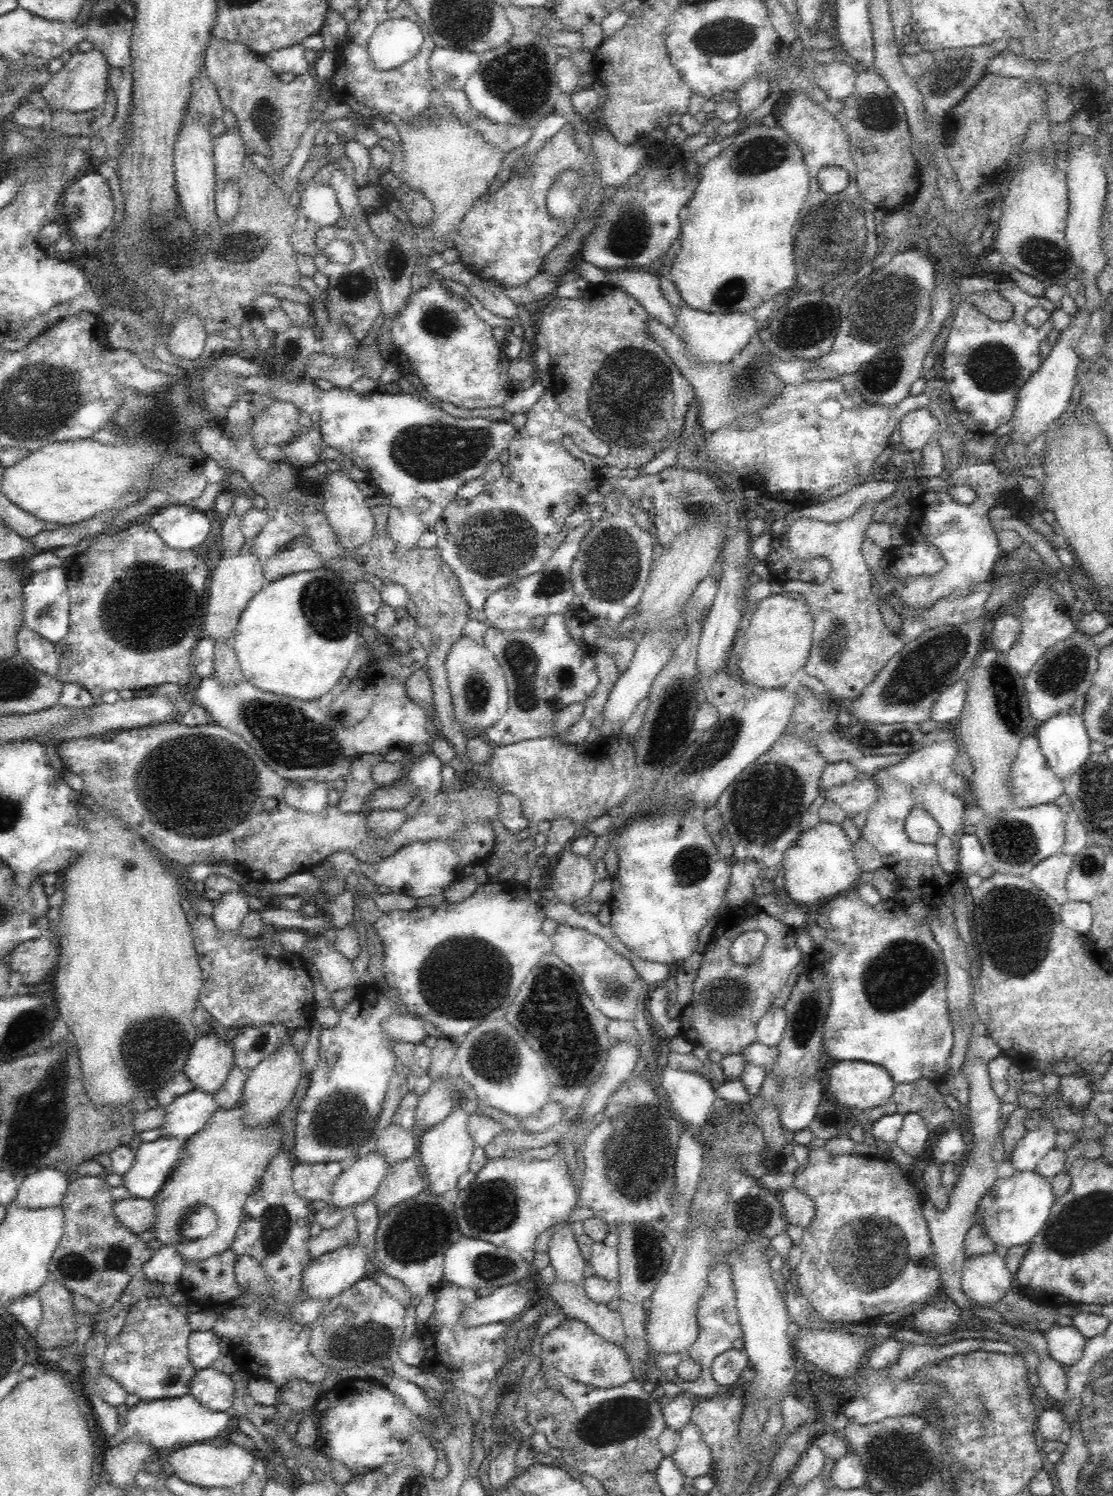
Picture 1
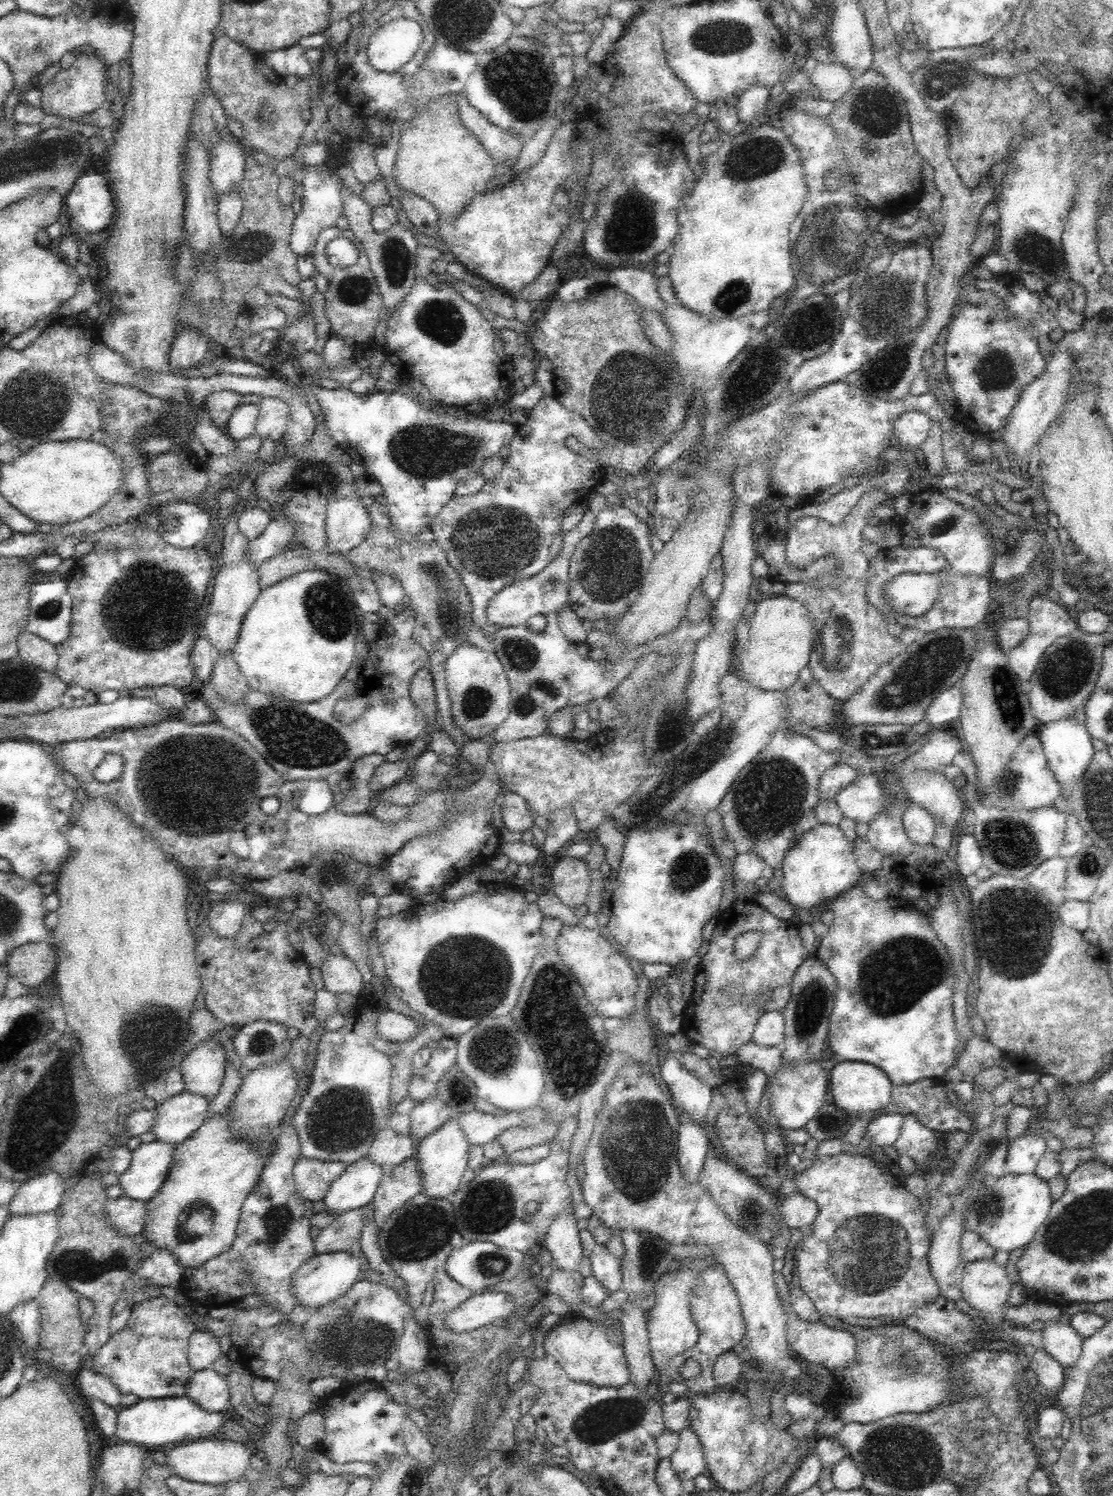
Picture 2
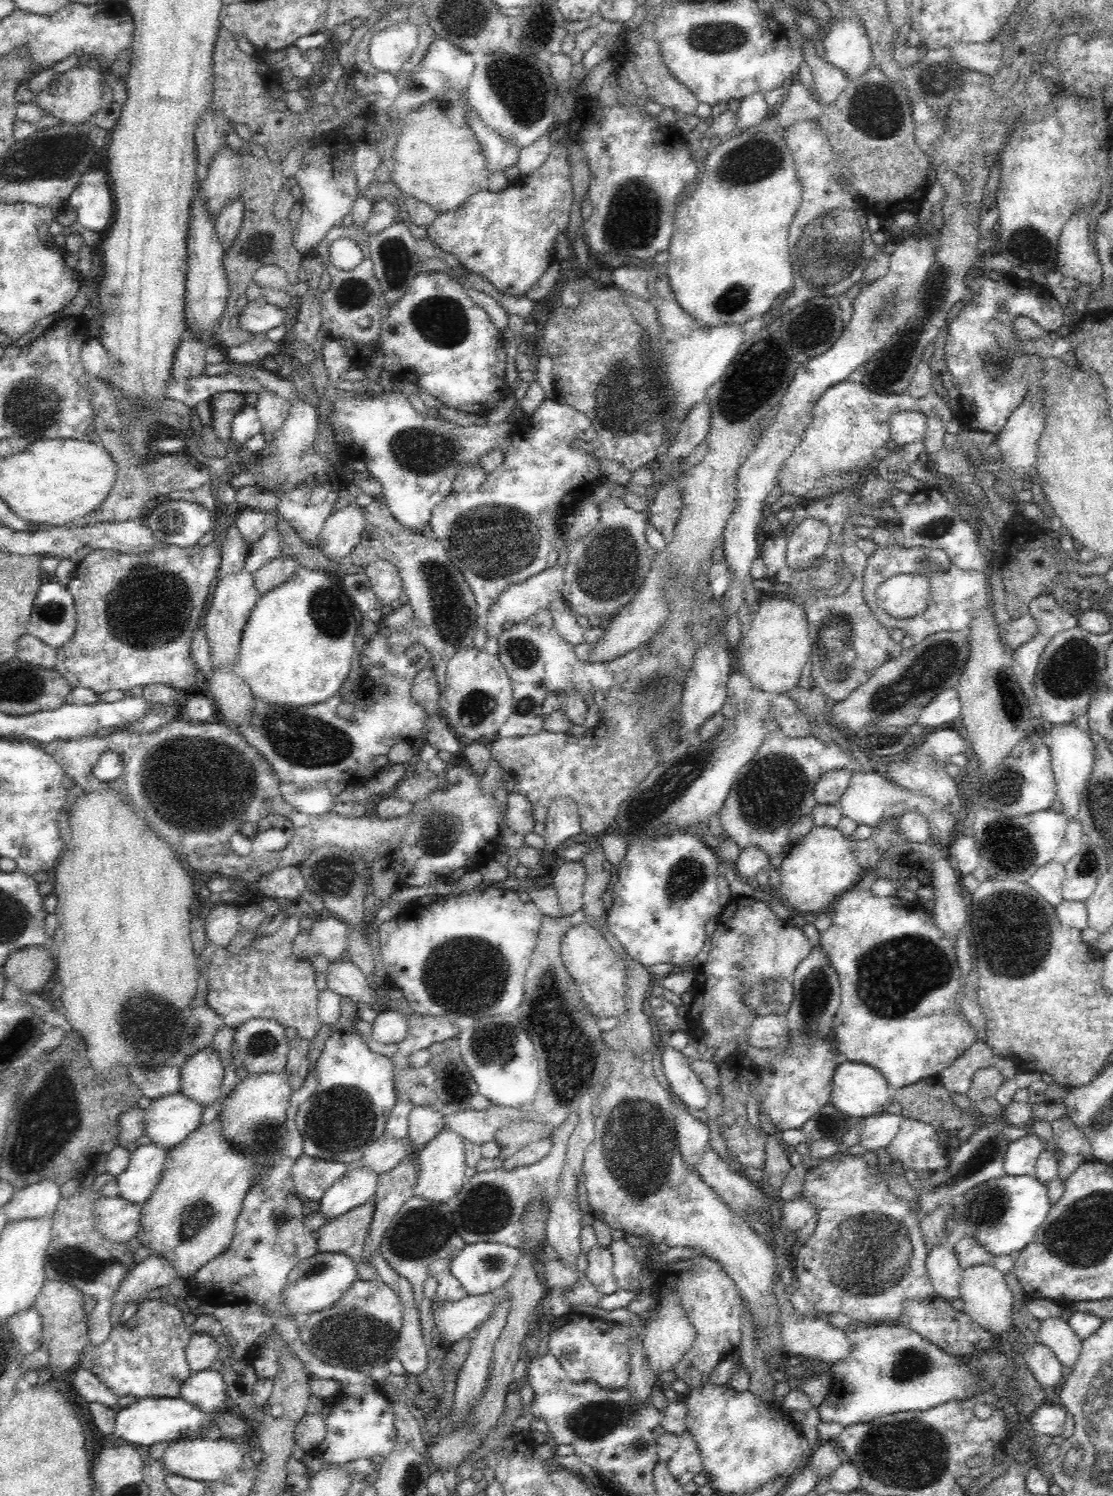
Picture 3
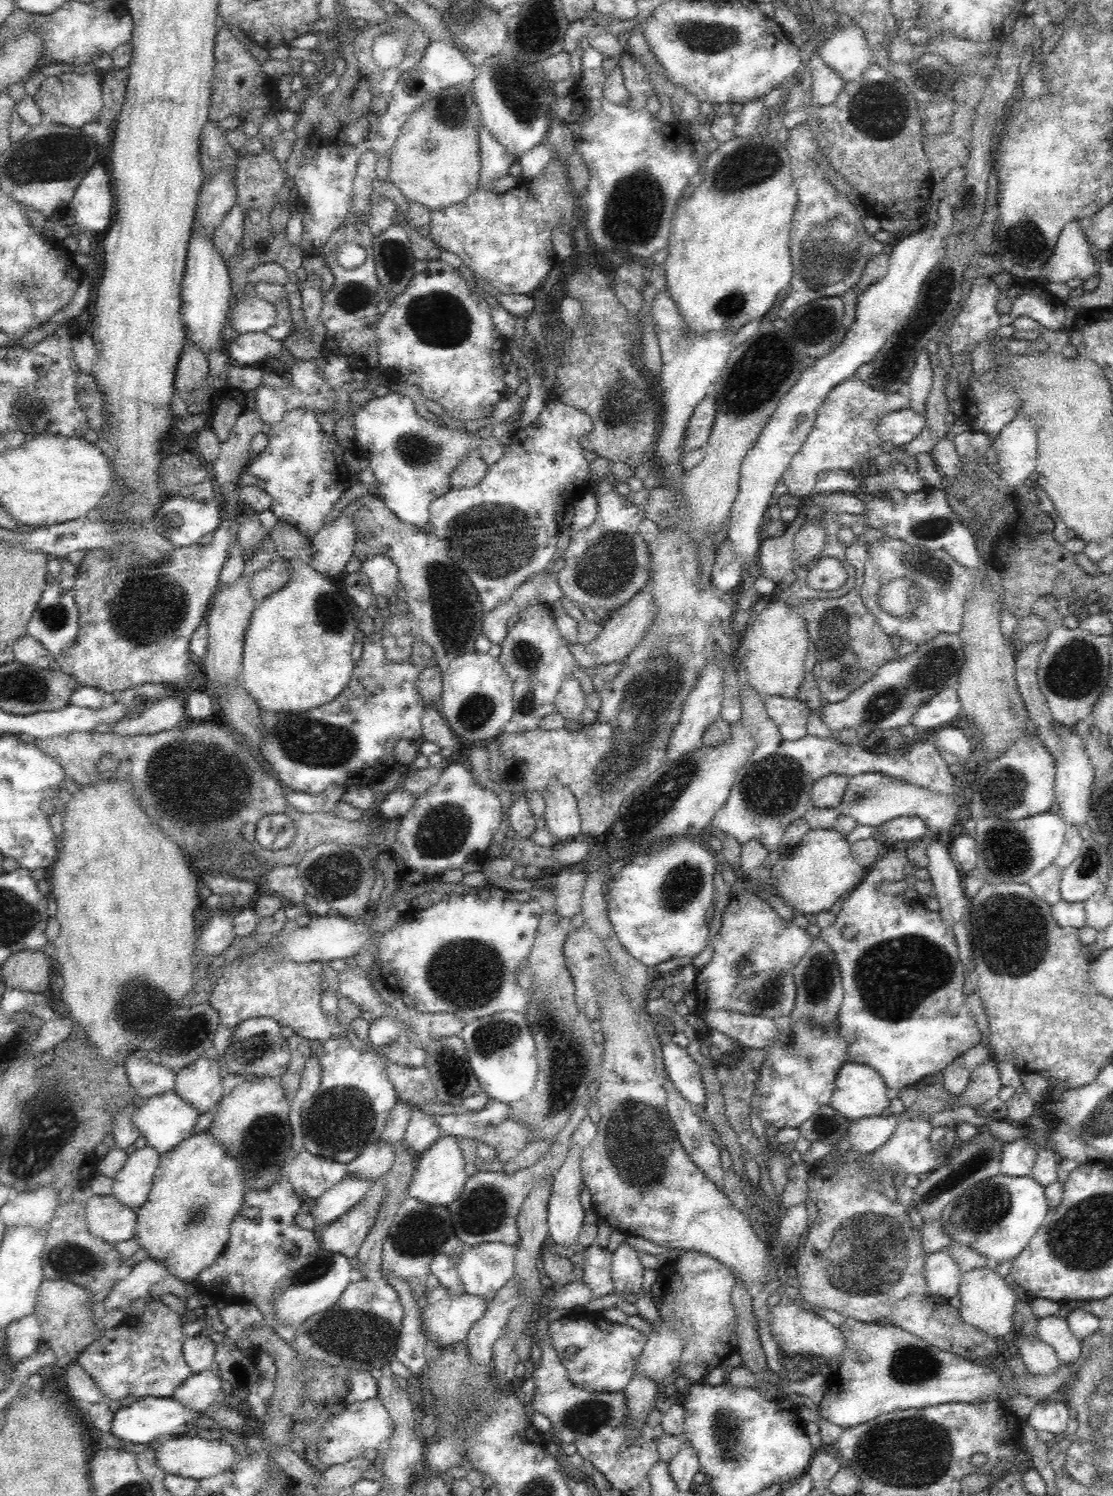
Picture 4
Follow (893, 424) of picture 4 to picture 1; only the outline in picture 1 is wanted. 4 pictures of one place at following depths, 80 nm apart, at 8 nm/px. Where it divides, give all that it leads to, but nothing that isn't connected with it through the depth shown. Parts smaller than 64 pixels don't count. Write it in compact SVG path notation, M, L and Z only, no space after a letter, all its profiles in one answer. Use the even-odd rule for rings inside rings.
M929 408L910 411L900 418L900 436L904 448L910 452L922 450L930 438L939 435L938 418L930 413Z

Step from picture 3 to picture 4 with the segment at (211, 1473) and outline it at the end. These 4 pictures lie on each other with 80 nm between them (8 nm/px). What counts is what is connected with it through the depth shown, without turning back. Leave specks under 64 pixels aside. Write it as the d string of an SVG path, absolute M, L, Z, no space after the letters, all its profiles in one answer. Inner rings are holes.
M192 1434L192 1436L176 1436L180 1436L180 1438L168 1440L160 1448L156 1448L158 1450L156 1452L158 1466L168 1474L202 1480L202 1478L214 1476L218 1472L224 1472L230 1466L230 1462L236 1458L235 1448L222 1438L200 1438L196 1434Z

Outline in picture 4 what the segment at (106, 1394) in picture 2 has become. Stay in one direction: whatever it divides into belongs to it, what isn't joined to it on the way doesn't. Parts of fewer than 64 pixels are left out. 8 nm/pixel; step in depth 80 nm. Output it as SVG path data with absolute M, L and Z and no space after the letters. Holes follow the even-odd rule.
M70 1362L66 1366L66 1382L70 1394L77 1402L88 1402L88 1404L100 1404L106 1402L102 1391L98 1389L96 1381L77 1363Z

